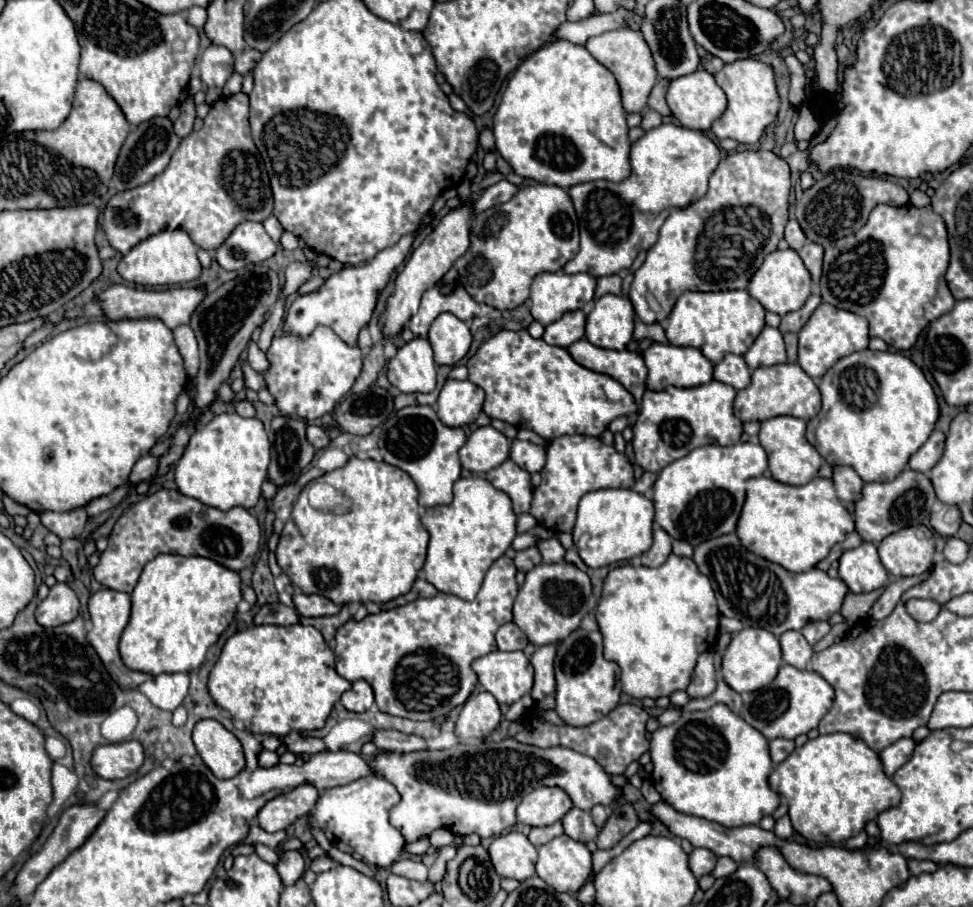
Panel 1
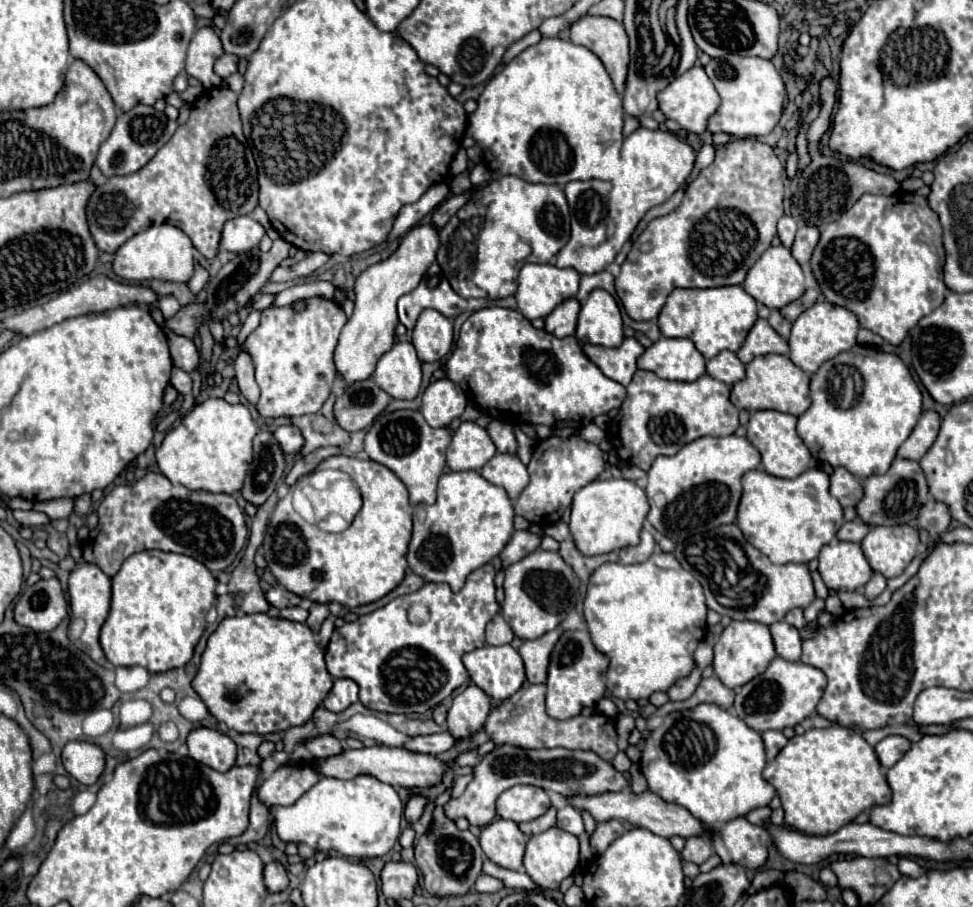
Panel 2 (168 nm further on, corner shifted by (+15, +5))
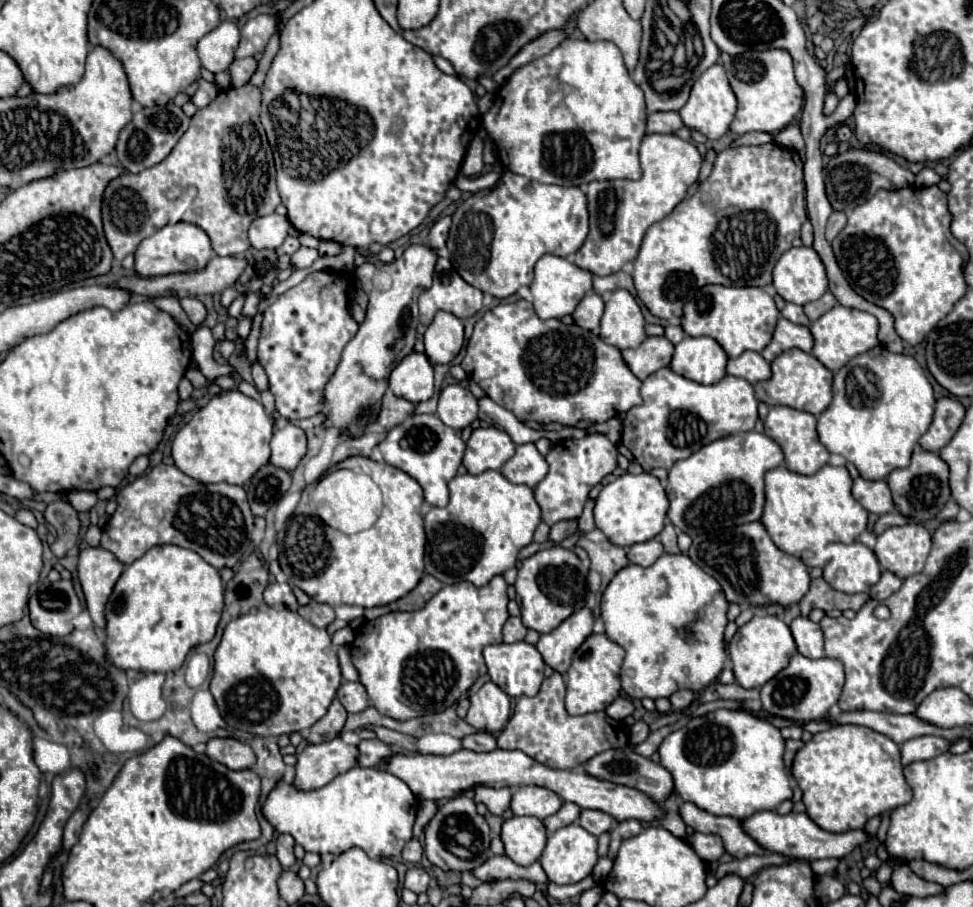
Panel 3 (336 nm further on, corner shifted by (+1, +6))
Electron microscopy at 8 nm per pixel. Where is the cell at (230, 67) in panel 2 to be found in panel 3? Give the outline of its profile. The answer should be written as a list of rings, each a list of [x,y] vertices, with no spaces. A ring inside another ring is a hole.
[[[245,57],[245,59],[235,59],[229,67],[229,75],[231,75],[231,85],[233,87],[243,87],[249,83],[251,75],[257,71],[257,61],[253,57]]]

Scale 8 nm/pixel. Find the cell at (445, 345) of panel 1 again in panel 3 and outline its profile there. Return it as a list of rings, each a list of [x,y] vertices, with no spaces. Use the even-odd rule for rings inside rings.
[[[439,311],[425,331],[425,355],[435,363],[451,363],[463,347],[463,321]]]

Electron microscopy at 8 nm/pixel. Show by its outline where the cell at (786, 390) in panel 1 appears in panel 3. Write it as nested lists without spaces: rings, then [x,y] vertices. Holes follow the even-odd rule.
[[[791,349],[781,353],[773,363],[773,375],[763,385],[763,395],[767,405],[787,405],[799,411],[807,411],[811,415],[823,413],[831,403],[831,383],[833,373],[811,353],[805,353],[801,349]]]

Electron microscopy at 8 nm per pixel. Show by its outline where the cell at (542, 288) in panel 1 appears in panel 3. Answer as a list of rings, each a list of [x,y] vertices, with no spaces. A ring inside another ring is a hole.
[[[545,255],[535,265],[535,279],[531,283],[533,293],[533,305],[535,313],[541,319],[561,319],[565,315],[571,315],[577,307],[577,303],[591,291],[591,273],[585,269],[579,269],[577,265],[569,263],[565,257],[557,255]]]

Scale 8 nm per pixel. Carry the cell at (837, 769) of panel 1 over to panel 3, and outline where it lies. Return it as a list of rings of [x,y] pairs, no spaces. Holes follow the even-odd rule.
[[[835,725],[827,731],[813,735],[813,739],[797,751],[791,771],[799,787],[803,789],[803,803],[807,807],[807,815],[825,831],[839,833],[849,829],[863,829],[863,825],[871,817],[877,817],[885,811],[893,811],[911,801],[911,787],[907,785],[903,775],[899,745],[887,735],[877,733],[869,727]]]

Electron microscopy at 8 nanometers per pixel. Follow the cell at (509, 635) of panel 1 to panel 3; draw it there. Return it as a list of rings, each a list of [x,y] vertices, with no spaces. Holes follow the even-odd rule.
[[[509,617],[503,625],[503,641],[505,643],[517,643],[523,641],[527,635],[527,627],[523,625],[521,617]]]

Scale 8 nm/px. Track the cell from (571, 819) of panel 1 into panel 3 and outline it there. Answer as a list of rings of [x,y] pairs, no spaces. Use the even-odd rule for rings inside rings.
[[[585,809],[581,811],[581,817],[579,817],[579,825],[583,829],[587,829],[591,835],[599,837],[601,833],[607,833],[611,831],[611,825],[613,825],[613,817],[603,813],[603,811],[593,811],[593,809]]]

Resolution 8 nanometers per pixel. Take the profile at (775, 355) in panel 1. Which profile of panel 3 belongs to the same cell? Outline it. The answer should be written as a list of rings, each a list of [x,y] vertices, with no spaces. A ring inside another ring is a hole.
[[[781,317],[777,327],[775,327],[771,343],[761,351],[761,355],[765,361],[773,361],[777,355],[781,355],[783,351],[793,349],[793,347],[809,353],[813,349],[813,335],[811,335],[809,327],[791,323],[791,321]]]

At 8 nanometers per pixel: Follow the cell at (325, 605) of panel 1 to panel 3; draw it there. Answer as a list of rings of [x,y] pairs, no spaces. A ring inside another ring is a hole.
[[[271,583],[267,585],[267,591],[263,593],[263,599],[267,605],[285,605],[289,609],[297,609],[297,599],[287,583]]]

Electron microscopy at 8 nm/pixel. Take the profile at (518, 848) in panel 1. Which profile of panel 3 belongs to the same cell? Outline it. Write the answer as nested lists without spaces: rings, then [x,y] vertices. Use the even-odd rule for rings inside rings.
[[[511,817],[503,823],[501,839],[505,843],[505,855],[517,865],[535,863],[547,843],[545,825],[537,817]]]

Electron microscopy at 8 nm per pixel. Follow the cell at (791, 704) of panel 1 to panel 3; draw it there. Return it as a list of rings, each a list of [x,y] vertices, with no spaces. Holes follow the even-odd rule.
[[[795,653],[791,657],[791,663],[761,687],[761,705],[767,713],[793,721],[823,719],[825,713],[829,713],[829,709],[837,703],[843,683],[843,663],[839,663],[837,659],[809,659],[801,653]]]

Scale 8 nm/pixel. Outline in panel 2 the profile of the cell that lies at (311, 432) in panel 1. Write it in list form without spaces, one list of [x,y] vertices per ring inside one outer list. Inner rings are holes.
[[[279,426],[275,430],[275,438],[279,440],[285,454],[297,454],[305,442],[305,438],[297,426]]]

